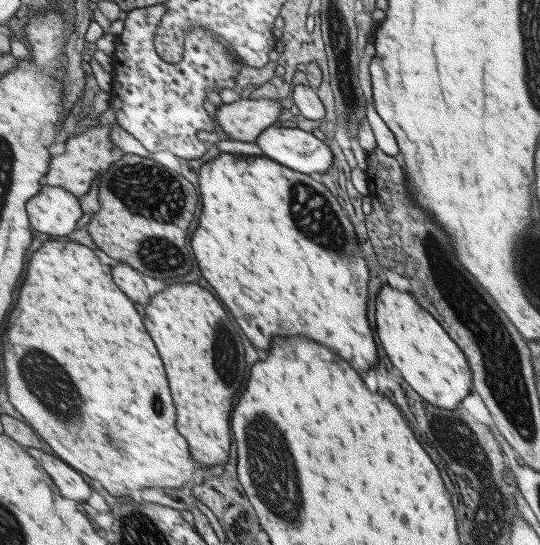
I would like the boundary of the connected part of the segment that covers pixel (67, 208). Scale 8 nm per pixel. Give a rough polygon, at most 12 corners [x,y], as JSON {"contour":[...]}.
{"contour":[[42,186],[27,203],[36,230],[67,238],[84,213],[80,197]]}

